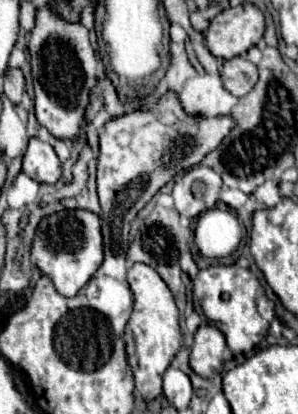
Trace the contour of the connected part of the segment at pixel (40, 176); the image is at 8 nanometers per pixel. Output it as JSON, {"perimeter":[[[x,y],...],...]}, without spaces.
{"perimeter":[[[30,138],[28,150],[24,154],[22,170],[38,182],[54,184],[60,178],[60,160],[52,144],[42,142],[40,138]]]}

